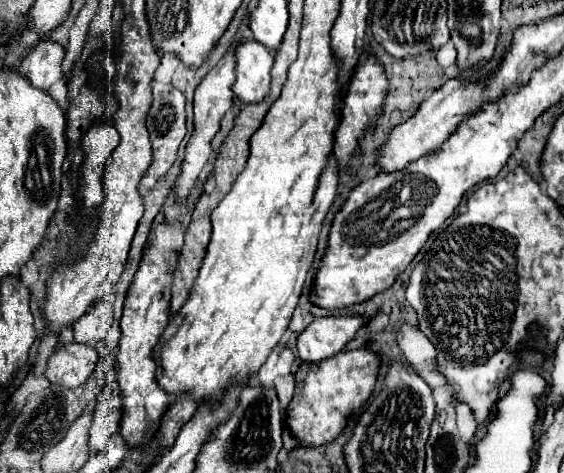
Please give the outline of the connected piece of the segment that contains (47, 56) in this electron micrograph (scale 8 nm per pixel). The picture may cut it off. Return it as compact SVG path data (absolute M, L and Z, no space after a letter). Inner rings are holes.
M43 40L29 52L29 56L17 66L17 72L27 78L35 88L49 90L57 80L63 78L61 62L65 50L51 40Z

